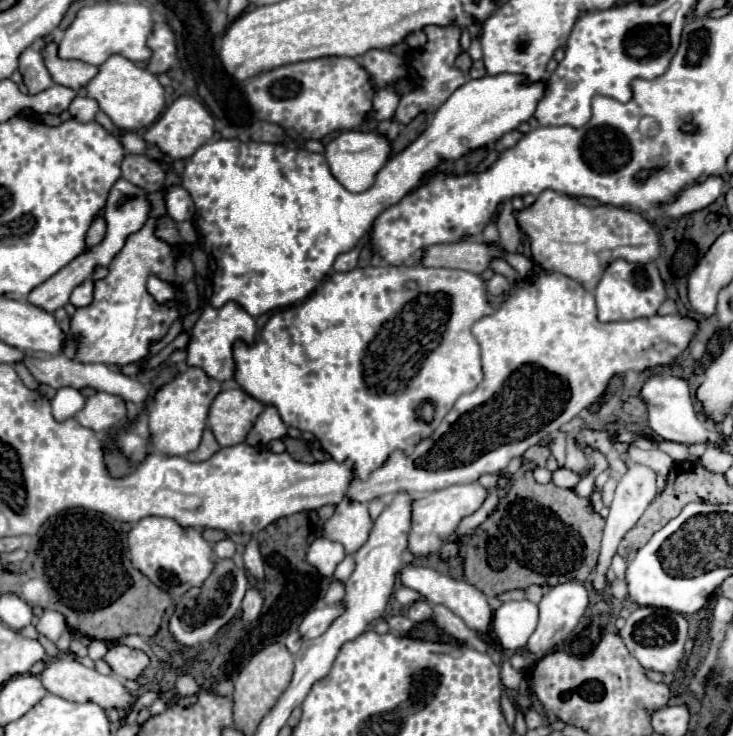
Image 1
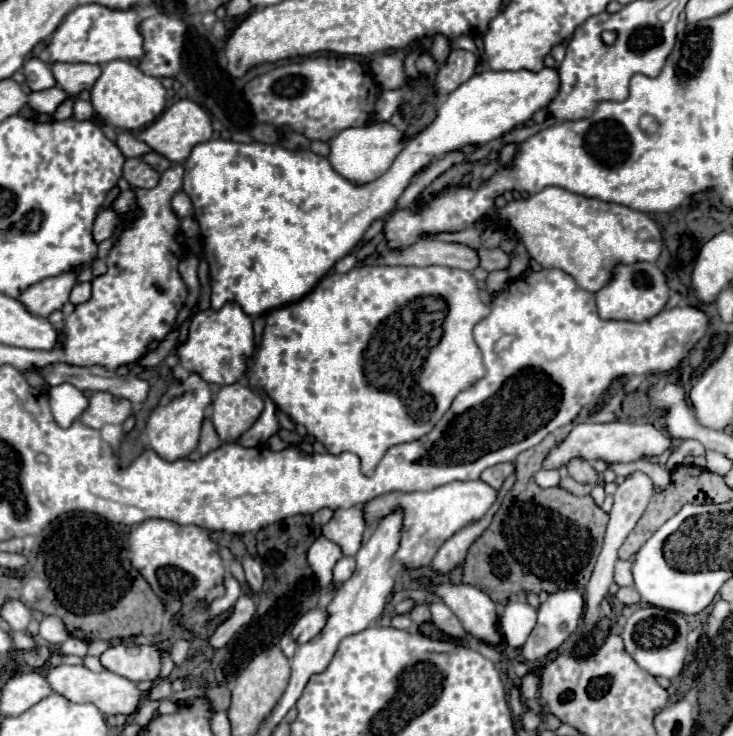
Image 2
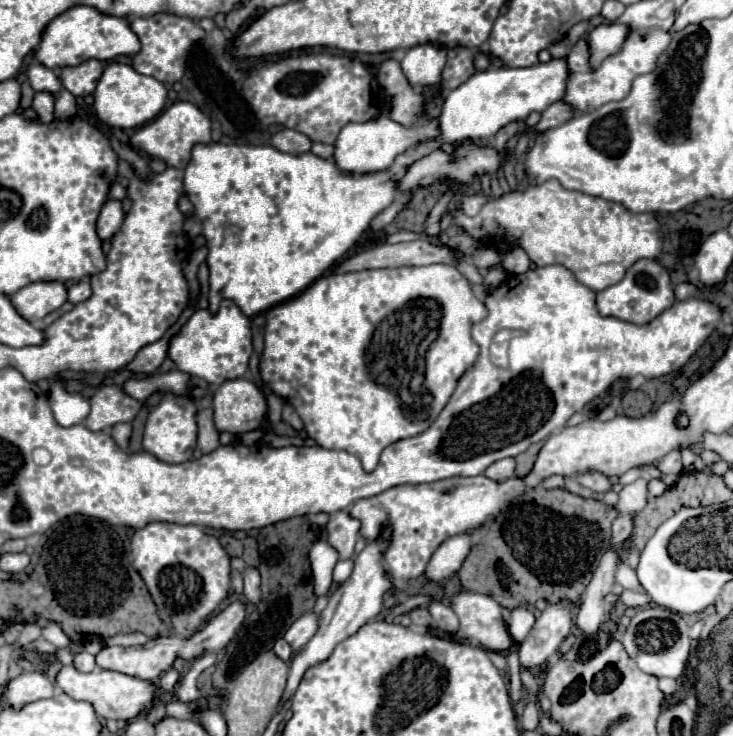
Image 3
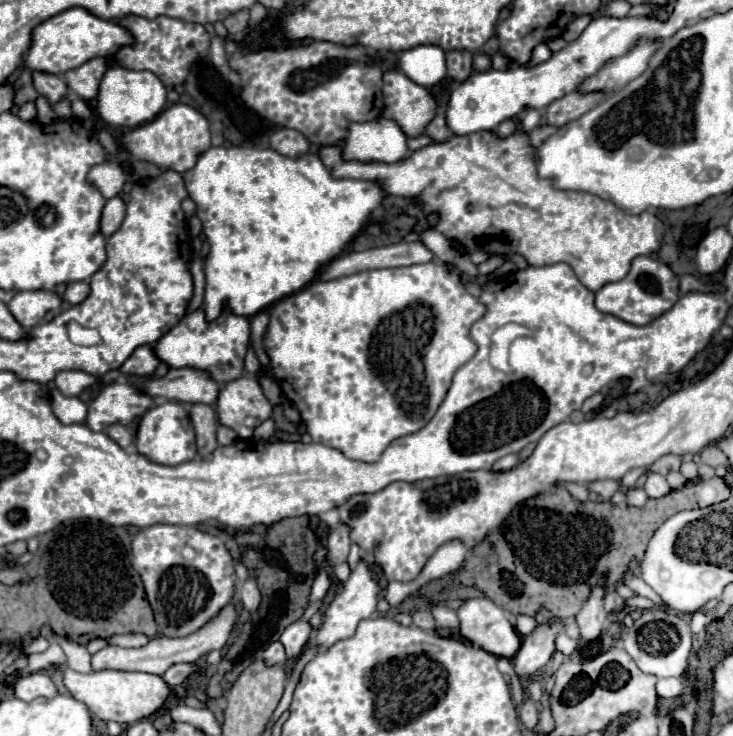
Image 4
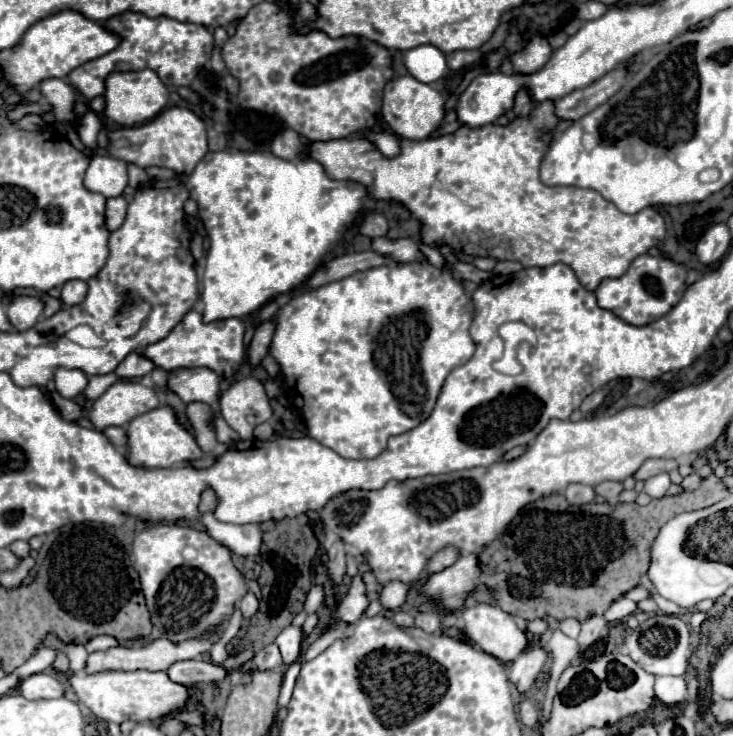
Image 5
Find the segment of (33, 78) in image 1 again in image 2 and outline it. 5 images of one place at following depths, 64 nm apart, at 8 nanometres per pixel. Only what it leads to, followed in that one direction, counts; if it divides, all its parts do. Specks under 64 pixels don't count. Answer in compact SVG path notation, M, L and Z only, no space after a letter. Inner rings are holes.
M28 58L24 62L24 68L22 68L24 76L26 76L26 84L30 86L30 90L46 90L46 88L52 88L56 86L56 80L52 76L52 70L38 58Z

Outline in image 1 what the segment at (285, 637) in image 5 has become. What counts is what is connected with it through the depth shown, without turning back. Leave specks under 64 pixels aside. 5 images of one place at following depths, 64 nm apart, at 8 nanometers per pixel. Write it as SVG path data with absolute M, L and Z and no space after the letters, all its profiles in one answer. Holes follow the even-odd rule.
M334 604L334 606L324 606L324 608L316 608L316 610L308 612L298 626L302 640L318 638L320 634L324 634L326 628L332 624L332 620L336 620L336 616L340 616L342 610L344 610L342 604Z

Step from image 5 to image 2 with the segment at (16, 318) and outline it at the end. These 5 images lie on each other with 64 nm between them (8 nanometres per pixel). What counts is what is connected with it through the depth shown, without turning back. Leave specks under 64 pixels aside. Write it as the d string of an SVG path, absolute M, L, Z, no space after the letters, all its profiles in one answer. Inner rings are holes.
M64 272L54 278L40 280L32 286L28 286L18 300L30 310L34 316L48 316L54 310L60 310L70 296L72 286L76 284L76 272Z

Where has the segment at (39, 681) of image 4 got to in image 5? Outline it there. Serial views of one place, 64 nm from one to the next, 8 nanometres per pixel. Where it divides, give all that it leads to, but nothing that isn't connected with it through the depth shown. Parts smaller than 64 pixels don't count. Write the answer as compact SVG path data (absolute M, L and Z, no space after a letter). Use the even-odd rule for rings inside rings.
M50 672L34 674L20 682L20 694L28 700L42 700L42 698L62 698L64 684Z

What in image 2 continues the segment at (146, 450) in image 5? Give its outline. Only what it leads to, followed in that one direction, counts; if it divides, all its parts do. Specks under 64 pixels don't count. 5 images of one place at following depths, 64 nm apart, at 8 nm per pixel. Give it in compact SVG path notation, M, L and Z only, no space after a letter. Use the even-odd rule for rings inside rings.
M190 374L182 382L172 382L168 390L162 394L158 406L152 410L146 422L146 436L150 448L164 460L180 460L188 458L190 452L196 450L200 438L200 426L206 416L206 406L210 404L210 384L206 384L198 374Z

